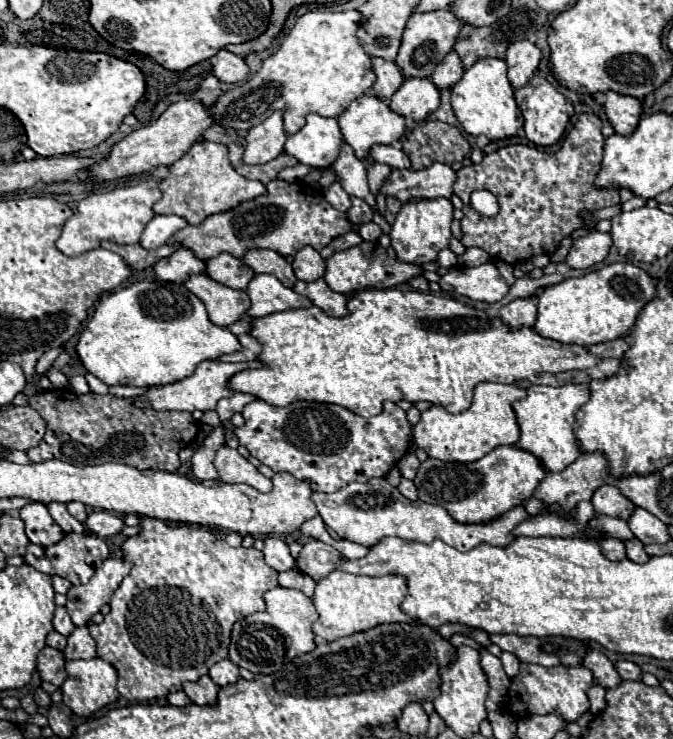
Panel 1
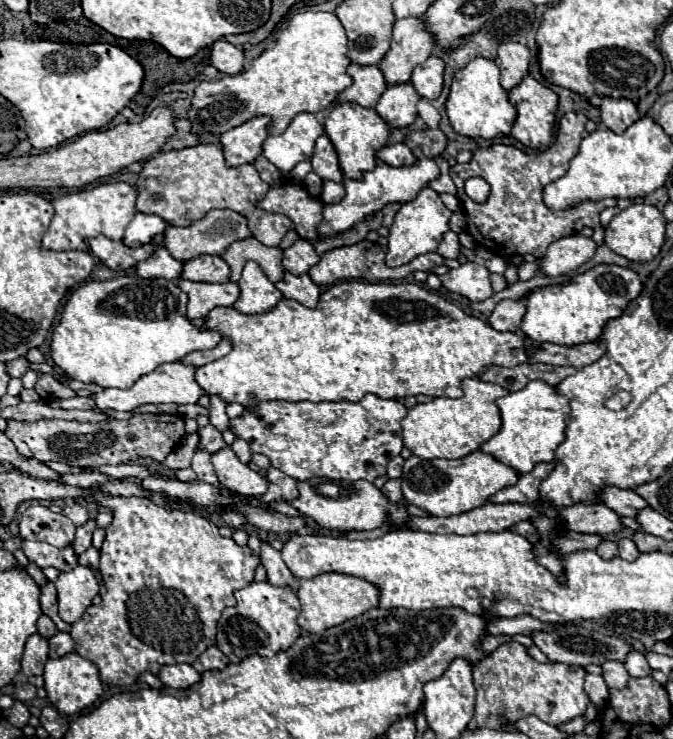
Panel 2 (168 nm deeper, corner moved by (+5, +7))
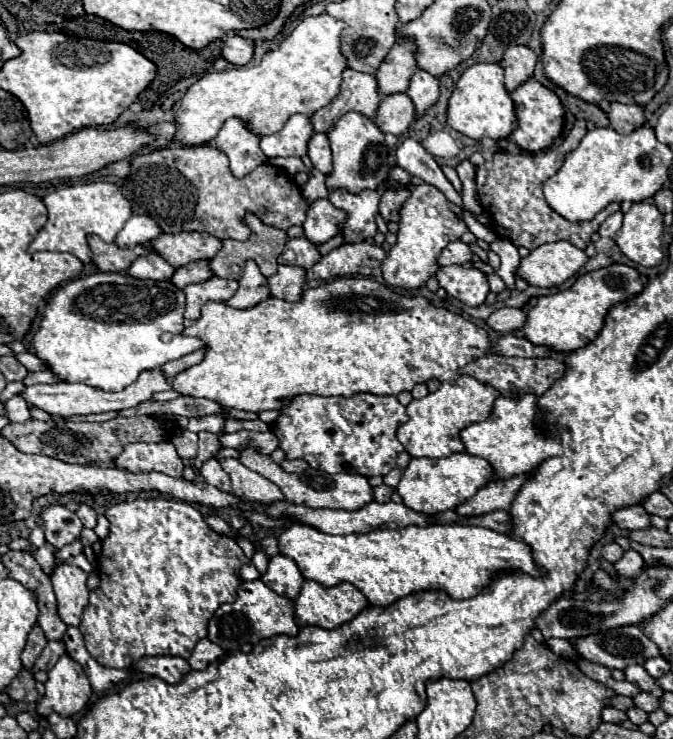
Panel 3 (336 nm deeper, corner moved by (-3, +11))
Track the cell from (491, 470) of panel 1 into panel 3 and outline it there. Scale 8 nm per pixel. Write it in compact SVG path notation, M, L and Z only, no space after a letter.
M455 453L445 459L411 459L397 485L397 493L401 495L405 507L423 515L433 515L455 509L491 479L493 469L489 469L489 463L481 461L481 457L469 457L467 453Z

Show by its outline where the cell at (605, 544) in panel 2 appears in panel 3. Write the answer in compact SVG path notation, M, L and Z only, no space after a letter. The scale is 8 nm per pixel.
M609 543L609 545L603 547L601 555L603 555L603 559L607 559L609 563L617 563L617 561L623 557L623 549L621 549L617 543Z

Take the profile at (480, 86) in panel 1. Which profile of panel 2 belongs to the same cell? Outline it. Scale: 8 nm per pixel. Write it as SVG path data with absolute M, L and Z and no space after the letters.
M475 57L461 71L455 73L451 93L447 97L447 117L457 133L473 139L495 139L497 135L507 135L511 131L517 111L509 103L509 95L499 83L499 67L495 61Z

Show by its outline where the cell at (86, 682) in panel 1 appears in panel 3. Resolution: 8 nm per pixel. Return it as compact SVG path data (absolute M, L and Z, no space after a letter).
M63 655L55 667L49 671L45 683L45 695L37 701L37 713L47 717L57 713L61 717L71 717L85 707L93 689L85 671L69 655Z

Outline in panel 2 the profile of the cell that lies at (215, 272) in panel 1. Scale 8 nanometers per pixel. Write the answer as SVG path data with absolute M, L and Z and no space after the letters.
M199 255L191 261L185 261L181 277L205 283L225 283L231 277L231 269L217 255Z

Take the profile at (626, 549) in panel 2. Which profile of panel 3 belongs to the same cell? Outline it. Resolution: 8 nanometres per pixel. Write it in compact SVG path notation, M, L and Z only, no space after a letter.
M629 549L629 551L625 551L625 555L621 557L621 561L617 561L613 567L615 567L617 573L621 573L621 577L637 577L637 575L641 573L643 565L645 565L645 563L643 563L643 557L641 557L637 551Z

